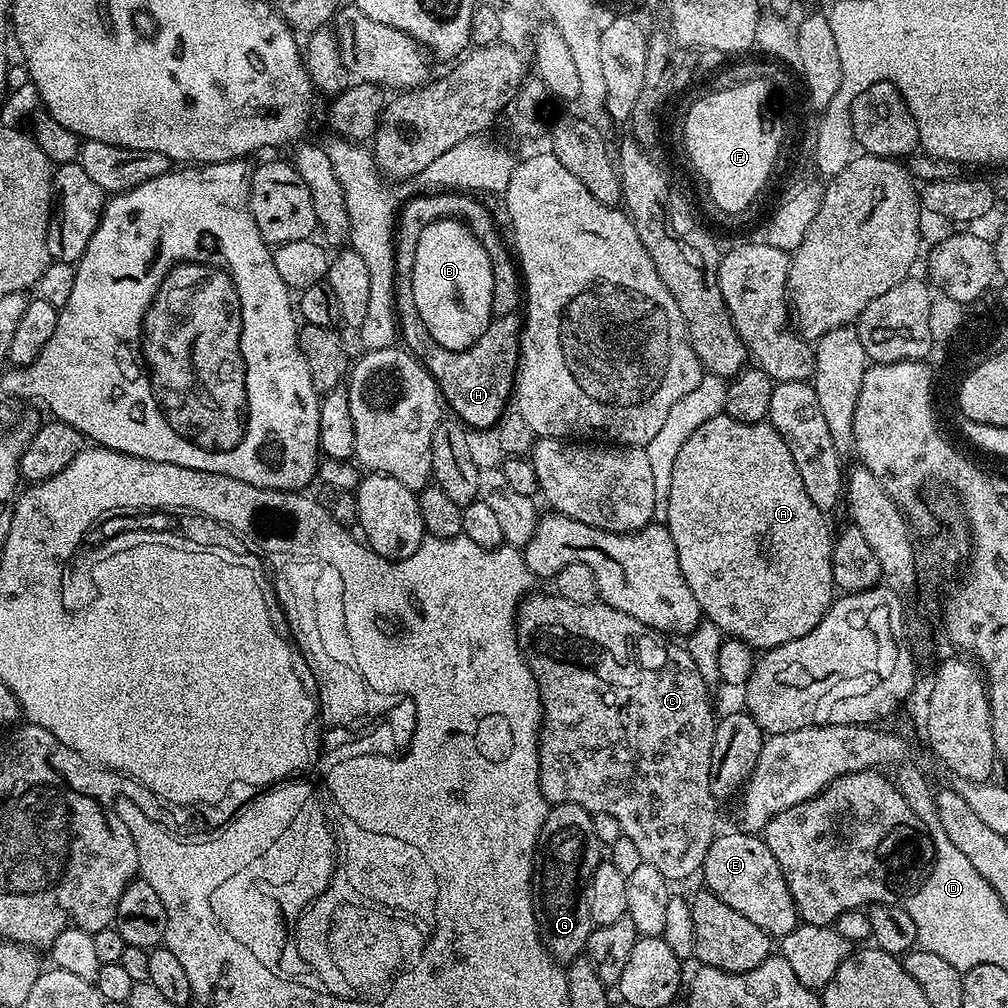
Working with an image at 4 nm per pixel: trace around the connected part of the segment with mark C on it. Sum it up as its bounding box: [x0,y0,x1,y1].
[516,594,718,881]

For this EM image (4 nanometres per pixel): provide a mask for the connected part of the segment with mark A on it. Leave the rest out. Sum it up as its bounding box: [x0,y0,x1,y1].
[666,414,834,650]

